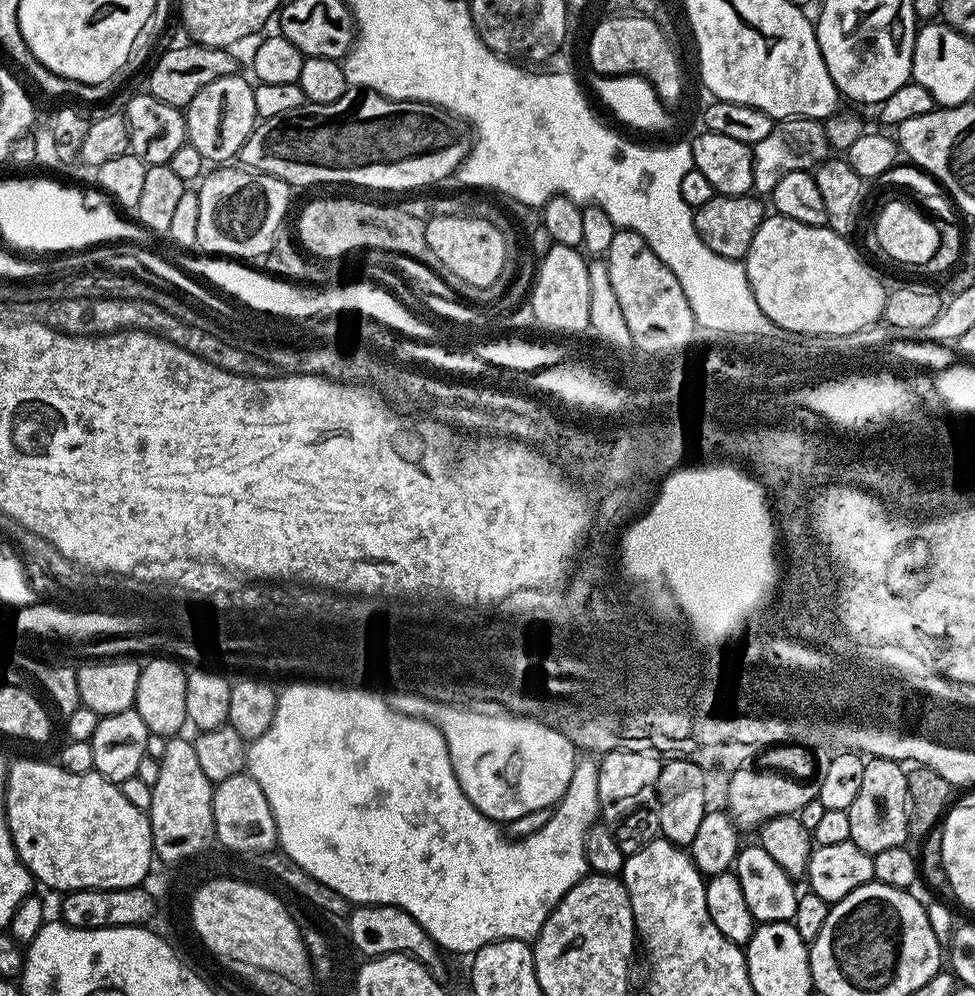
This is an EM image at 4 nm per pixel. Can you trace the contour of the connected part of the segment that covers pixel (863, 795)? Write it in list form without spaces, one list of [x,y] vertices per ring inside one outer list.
[[[869,759],[862,770],[862,786],[854,806],[847,810],[850,818],[850,840],[869,854],[878,850],[890,850],[890,846],[908,844],[908,772],[899,763],[884,759]]]

